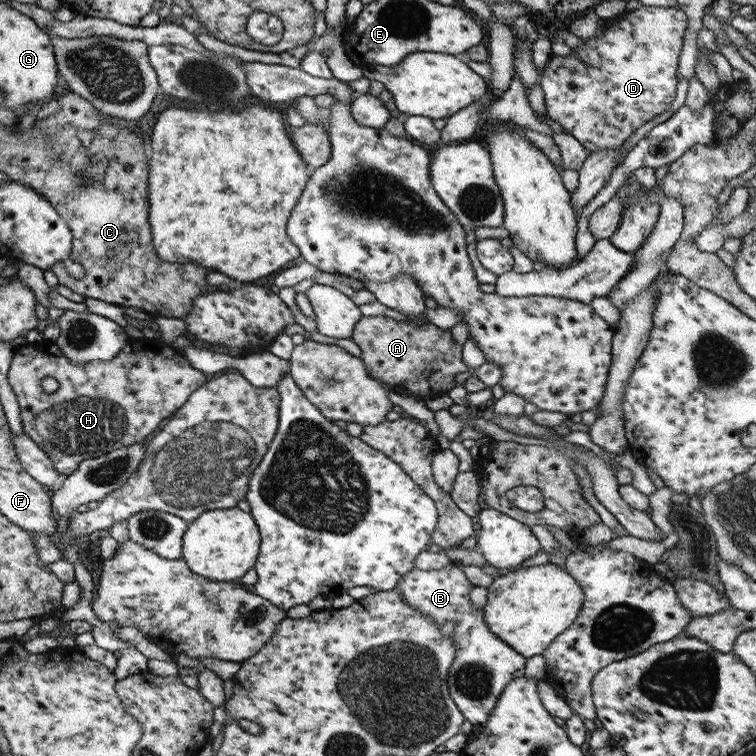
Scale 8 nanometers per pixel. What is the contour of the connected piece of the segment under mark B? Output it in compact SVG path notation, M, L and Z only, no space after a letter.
M449 561L439 570L413 569L402 574L396 585L394 590L399 591L403 603L422 616L442 626L445 622L454 622L450 639L455 654L445 677L448 693L467 722L483 725L505 686L514 678L524 676L526 658L488 629L482 608L471 606L469 591L473 585L463 575L459 564Z

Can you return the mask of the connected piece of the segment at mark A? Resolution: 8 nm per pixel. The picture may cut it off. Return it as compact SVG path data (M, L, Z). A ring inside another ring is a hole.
M362 316L350 334L361 350L360 359L368 373L391 390L424 400L431 395L447 393L453 385L453 378L468 370L461 360L461 346L455 347L449 328L437 328L429 322L409 324L396 322L390 317Z

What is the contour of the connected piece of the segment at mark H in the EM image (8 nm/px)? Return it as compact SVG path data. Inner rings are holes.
M145 337L129 338L129 340L126 341L126 345L111 360L90 360L83 364L72 364L68 358L58 354L52 342L43 340L43 342L24 344L14 348L13 357L11 358L11 363L7 371L7 382L18 402L19 416L24 434L43 451L47 459L52 463L55 472L62 477L66 477L77 468L77 464L82 462L82 460L101 457L104 453L108 453L108 451L135 444L145 438L147 434L157 428L157 424L159 424L163 418L169 418L169 416L189 398L189 395L196 388L203 386L203 383L205 383L205 373L191 366L190 362L182 355L181 350L157 339L147 339ZM45 376L51 376L51 378L57 380L58 388L54 392L47 393L41 388L41 380L43 380Z

